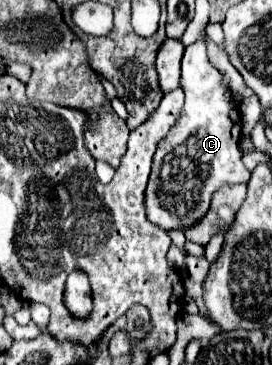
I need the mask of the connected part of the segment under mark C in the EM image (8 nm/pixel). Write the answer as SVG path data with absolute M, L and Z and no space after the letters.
M193 42L185 48L181 86L185 90L183 112L177 124L159 142L145 188L145 216L165 232L187 230L207 214L213 194L221 186L247 184L251 178L239 150L239 108L235 106L231 92L223 86L221 72L211 66L203 42Z

